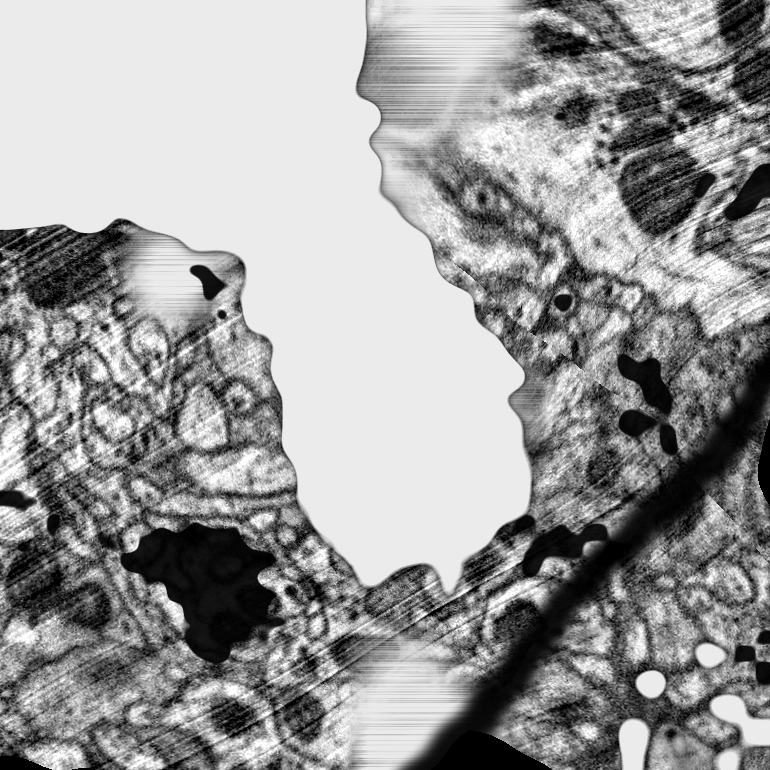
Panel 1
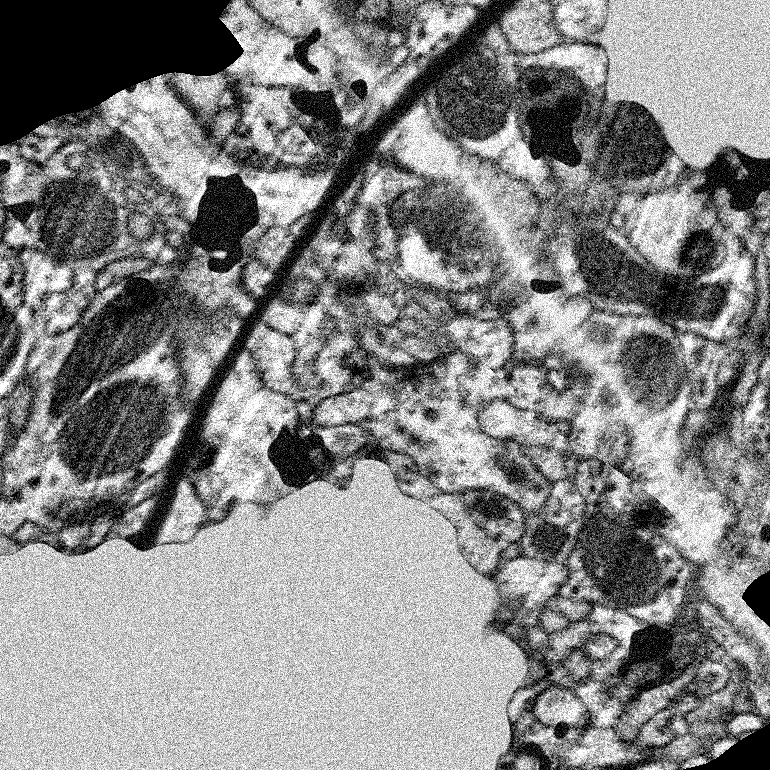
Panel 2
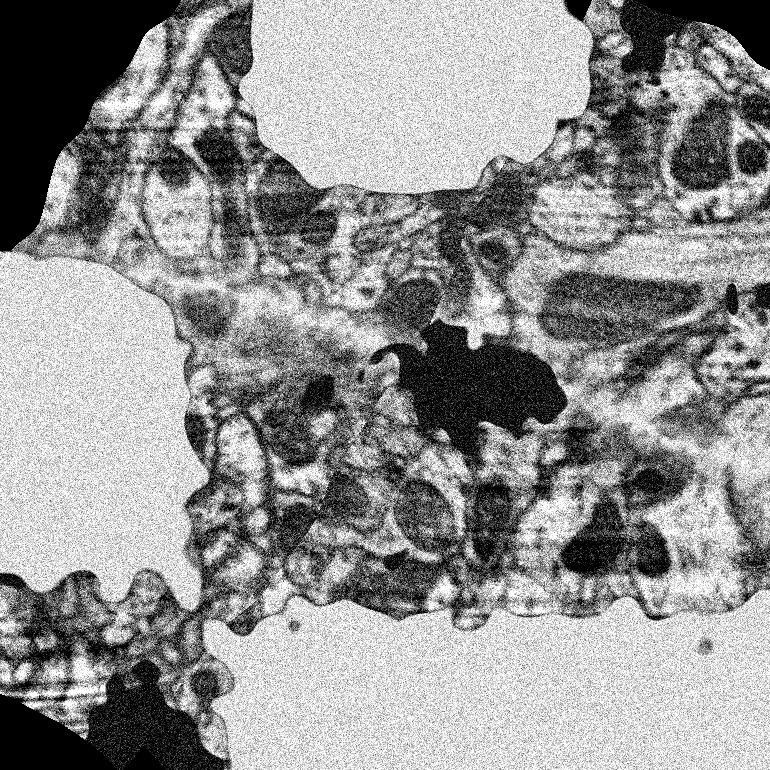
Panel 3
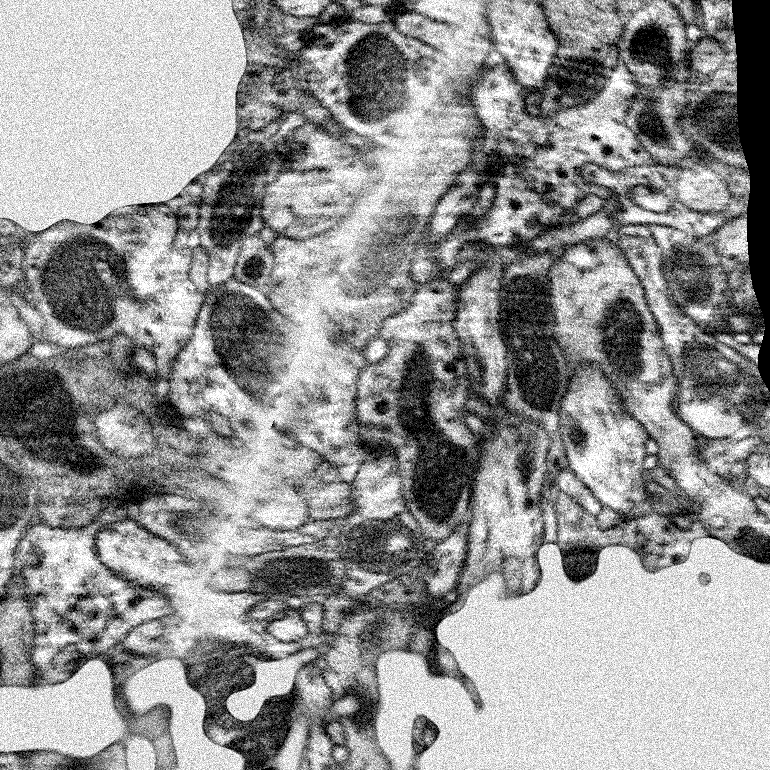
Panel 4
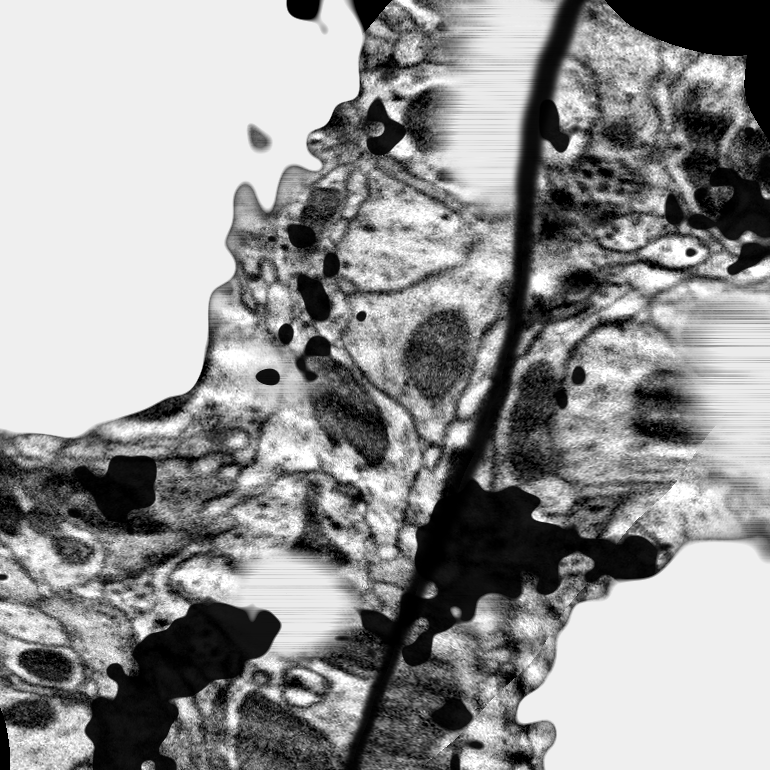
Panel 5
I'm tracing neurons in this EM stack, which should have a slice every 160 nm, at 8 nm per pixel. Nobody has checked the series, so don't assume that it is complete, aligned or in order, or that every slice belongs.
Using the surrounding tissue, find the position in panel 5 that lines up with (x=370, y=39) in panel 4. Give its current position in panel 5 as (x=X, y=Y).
(x=437, y=89)

